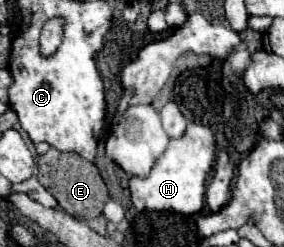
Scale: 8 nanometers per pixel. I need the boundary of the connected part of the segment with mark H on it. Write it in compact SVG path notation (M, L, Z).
M189 123L187 131L179 139L171 139L167 151L155 161L151 173L143 179L131 177L129 191L137 211L175 211L183 215L199 213L205 205L205 183L215 163L215 137L209 127L201 123Z

